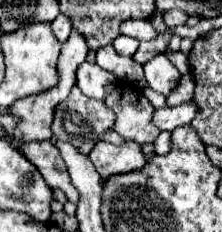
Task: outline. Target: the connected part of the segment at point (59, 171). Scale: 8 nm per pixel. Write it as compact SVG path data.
M29 142L29 144L19 146L19 150L27 156L27 160L31 164L37 166L37 170L41 172L41 176L45 178L45 182L51 190L55 190L55 188L63 190L67 194L67 200L77 204L79 192L77 192L77 188L73 188L67 166L61 160L59 150L51 142Z

